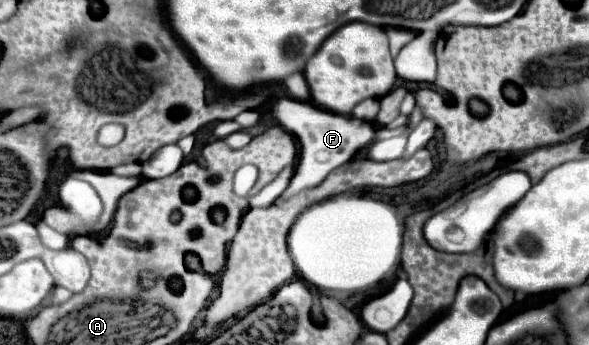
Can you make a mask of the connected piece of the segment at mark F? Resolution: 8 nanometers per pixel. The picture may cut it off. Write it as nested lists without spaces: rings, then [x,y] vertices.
[[[290,97],[278,99],[272,107],[272,115],[288,133],[294,133],[298,137],[300,147],[302,147],[302,155],[298,161],[296,173],[294,173],[290,185],[286,187],[286,191],[280,195],[280,199],[290,199],[304,189],[316,187],[318,183],[322,183],[322,179],[326,179],[326,175],[332,169],[350,161],[358,149],[366,147],[374,139],[374,127],[368,121],[360,121],[360,119],[352,119],[352,117],[348,119],[344,115],[324,111],[310,103],[296,101]]]

